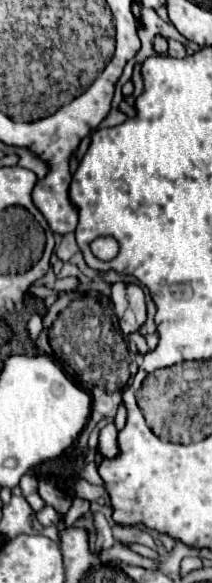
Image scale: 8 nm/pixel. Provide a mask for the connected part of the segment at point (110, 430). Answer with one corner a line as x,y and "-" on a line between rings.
113,423
105,425
99,433
99,449
103,457
115,457
117,455
117,429

